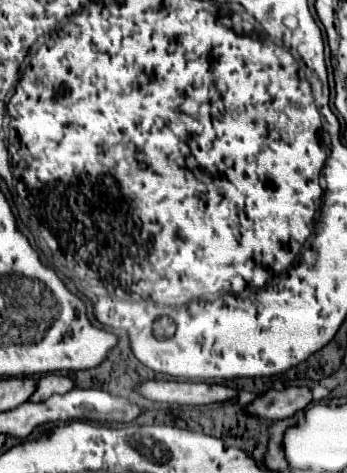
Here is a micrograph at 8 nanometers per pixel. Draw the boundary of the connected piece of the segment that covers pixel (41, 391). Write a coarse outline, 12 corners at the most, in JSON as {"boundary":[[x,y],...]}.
{"boundary":[[42,376],[28,402],[44,402],[66,394],[74,384],[66,376]]}

